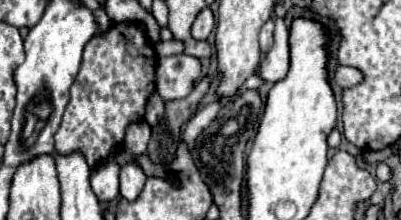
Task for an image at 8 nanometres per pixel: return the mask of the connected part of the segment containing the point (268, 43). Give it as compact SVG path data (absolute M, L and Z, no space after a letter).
M267 21L261 29L261 35L259 35L259 45L261 45L261 51L267 53L271 47L273 47L273 29L275 29L275 23L273 21Z

